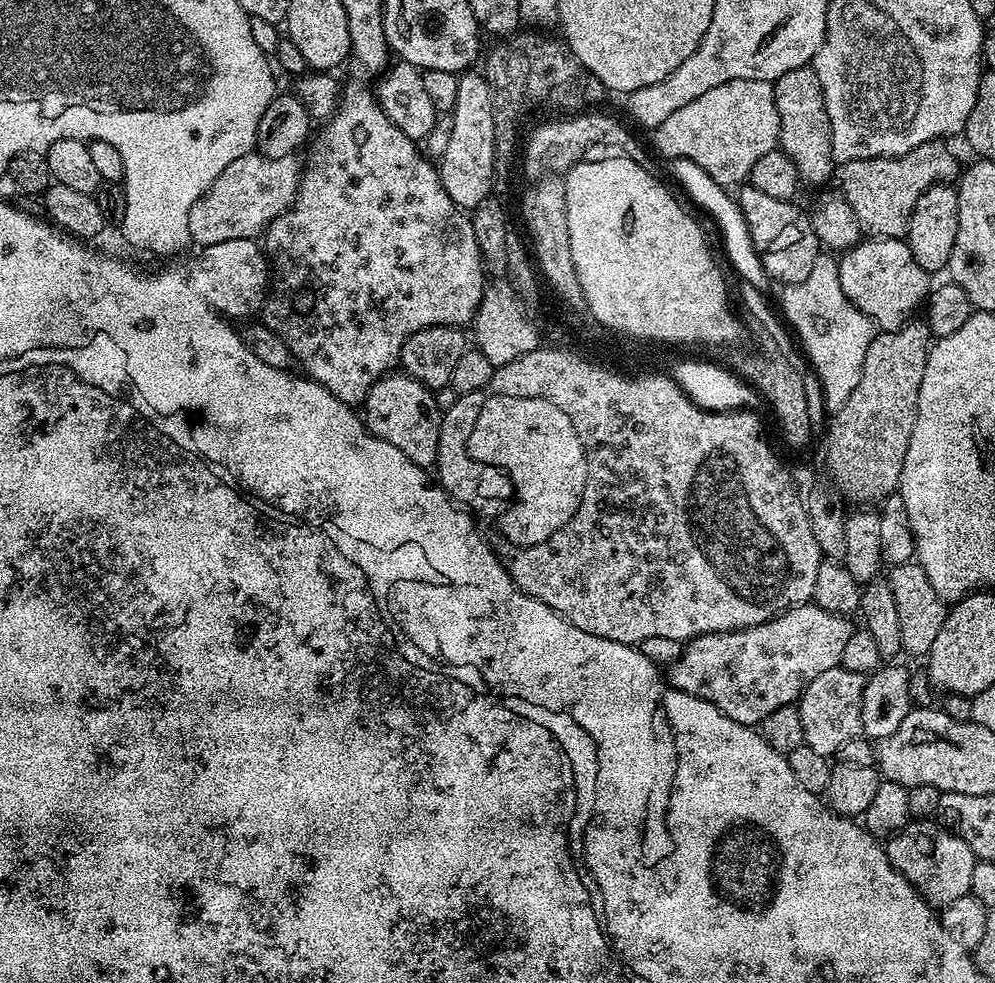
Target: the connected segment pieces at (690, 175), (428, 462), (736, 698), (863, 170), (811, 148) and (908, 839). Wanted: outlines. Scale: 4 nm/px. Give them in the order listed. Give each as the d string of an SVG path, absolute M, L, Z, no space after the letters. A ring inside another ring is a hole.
M686 158L667 161L668 170L671 176L680 184L687 196L700 208L708 212L711 218L718 224L720 232L724 238L724 250L729 262L736 270L737 274L746 282L748 288L754 288L759 292L769 293L774 282L765 273L760 256L757 254L753 239L750 238L749 227L746 226L745 216L740 210L739 203L727 193L725 185L718 184L702 167L696 162Z
M400 370L374 382L362 405L362 419L368 431L390 442L390 446L398 446L398 450L402 450L410 462L425 470L435 465L442 413L436 405L433 389L422 386L422 382Z
M815 602L799 604L796 608L788 608L780 616L770 618L765 624L759 624L753 628L743 628L742 630L734 630L733 632L702 634L701 636L696 636L694 639L687 641L687 643L683 645L679 658L676 659L673 664L667 665L666 679L672 687L682 690L691 696L702 698L714 706L718 706L718 710L722 710L722 714L726 714L726 718L730 718L739 724L759 726L767 716L774 714L774 710L778 710L787 704L795 705L797 701L799 701L805 688L810 686L810 682L814 682L814 678L819 678L821 674L826 674L826 670L840 667L842 650L846 647L846 642L850 638L850 634L854 631L853 625L848 624L851 624L849 617L830 614L830 610L822 610Z
M931 140L930 142L926 142L922 146L918 146L914 150L910 150L906 154L902 154L901 156L879 156L878 158L862 158L861 160L855 160L854 162L850 162L849 164L843 165L839 169L838 172L838 180L840 176L840 184L838 184L839 191L844 193L844 197L846 198L846 202L850 202L850 207L854 210L854 215L858 217L858 222L860 223L861 229L869 237L879 238L885 236L886 238L904 238L907 237L908 234L908 223L910 222L910 214L914 210L914 206L918 202L918 198L922 198L922 194L925 192L927 188L931 188L934 184L939 184L941 182L952 182L959 177L962 171L962 164L959 164L956 161L956 156L951 152L950 149L947 148L947 143L944 140Z
M810 66L790 70L790 74L782 74L782 78L774 82L774 87L780 123L779 151L791 158L805 185L824 184L831 176L833 179L832 131L818 74Z
M931 819L910 822L887 841L888 861L915 886L921 898L937 910L970 893L970 874L974 874L976 856L953 832Z

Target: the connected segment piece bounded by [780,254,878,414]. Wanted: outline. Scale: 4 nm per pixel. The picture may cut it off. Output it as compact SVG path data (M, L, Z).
M821 254L814 262L814 270L810 270L805 280L789 284L781 292L784 292L780 296L780 304L784 307L783 319L790 328L792 323L791 331L803 355L812 359L810 368L820 379L827 411L835 414L846 398L854 394L854 386L858 386L858 378L862 374L866 350L878 329L869 316L862 314L862 310L858 310L858 306L846 298L840 281L840 265L835 255Z

